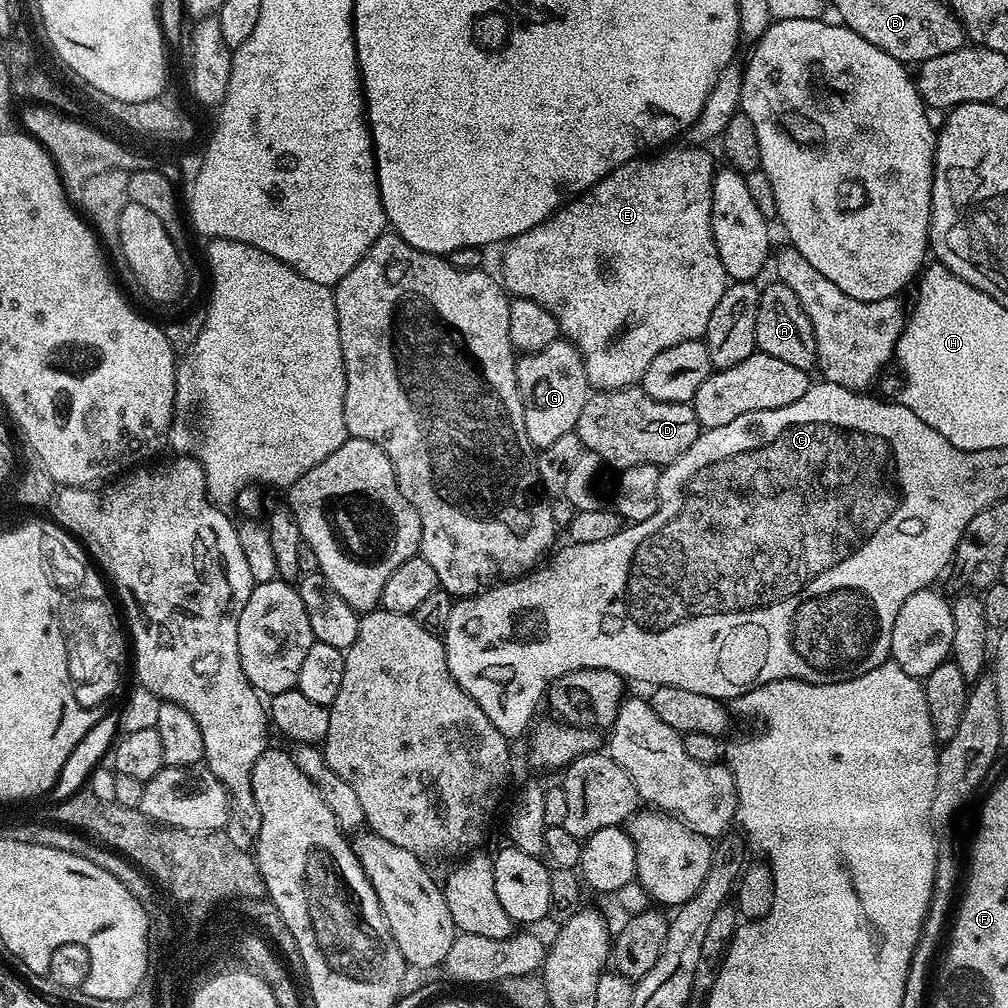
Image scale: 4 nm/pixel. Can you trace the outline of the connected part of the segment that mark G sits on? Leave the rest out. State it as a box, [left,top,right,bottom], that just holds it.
[516,338,590,448]

